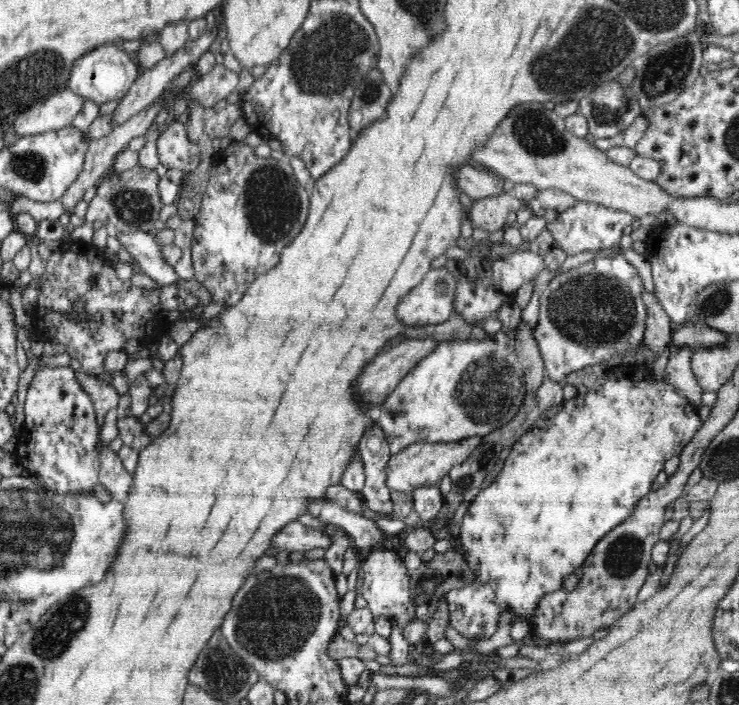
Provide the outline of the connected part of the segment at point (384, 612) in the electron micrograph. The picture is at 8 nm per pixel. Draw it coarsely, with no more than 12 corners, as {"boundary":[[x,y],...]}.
{"boundary":[[398,549],[368,551],[361,594],[401,630],[416,618]]}

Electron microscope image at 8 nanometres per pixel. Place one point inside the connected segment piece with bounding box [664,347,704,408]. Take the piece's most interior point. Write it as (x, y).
(679, 373)

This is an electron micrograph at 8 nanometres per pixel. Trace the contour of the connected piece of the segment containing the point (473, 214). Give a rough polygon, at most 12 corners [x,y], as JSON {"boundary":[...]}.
{"boundary":[[510,192],[474,200],[468,218],[485,231],[505,229],[522,202]]}

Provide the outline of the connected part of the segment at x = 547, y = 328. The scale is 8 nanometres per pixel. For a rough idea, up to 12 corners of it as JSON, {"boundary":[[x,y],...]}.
{"boundary":[[623,257],[552,278],[533,331],[545,380],[642,342],[640,274]]}

